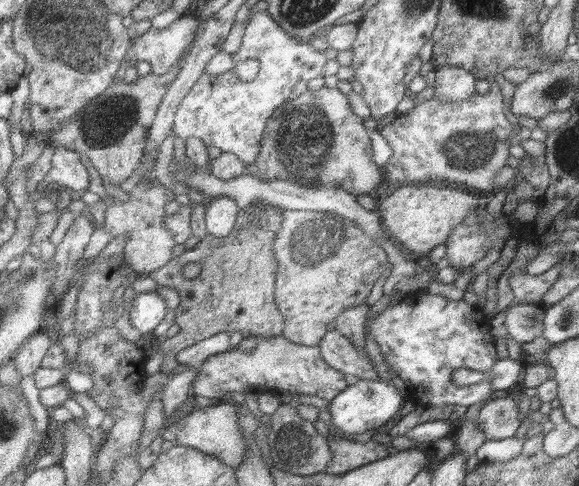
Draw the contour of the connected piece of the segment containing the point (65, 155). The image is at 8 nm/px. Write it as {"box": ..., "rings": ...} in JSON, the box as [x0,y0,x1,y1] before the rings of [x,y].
{"box":[47,143,91,191],"rings":[[[52,143],[49,146],[53,148],[52,156],[52,169],[48,173],[47,181],[51,186],[58,187],[67,191],[81,191],[87,190],[87,187],[91,185],[91,177],[89,177],[89,171],[87,167],[83,165],[81,161],[81,155],[74,150],[66,149],[62,146],[55,147]]]}

